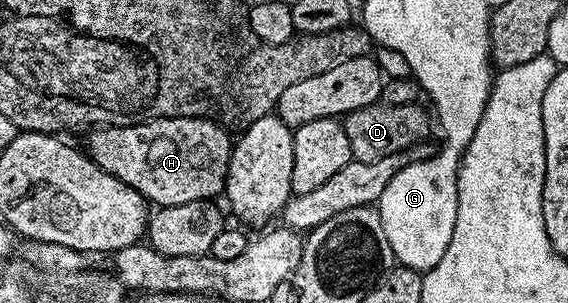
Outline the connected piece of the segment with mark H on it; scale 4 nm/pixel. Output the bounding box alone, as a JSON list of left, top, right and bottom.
[86,117,233,207]

